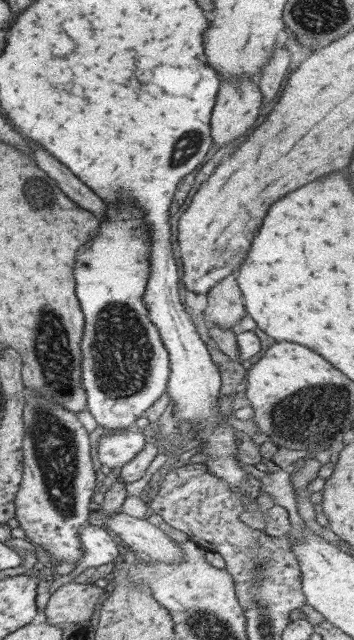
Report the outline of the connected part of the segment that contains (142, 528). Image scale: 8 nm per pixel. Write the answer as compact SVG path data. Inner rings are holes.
M122 512L105 516L104 524L136 554L159 563L181 563L183 554L171 535L165 535L161 528L149 524L146 519L135 518Z

